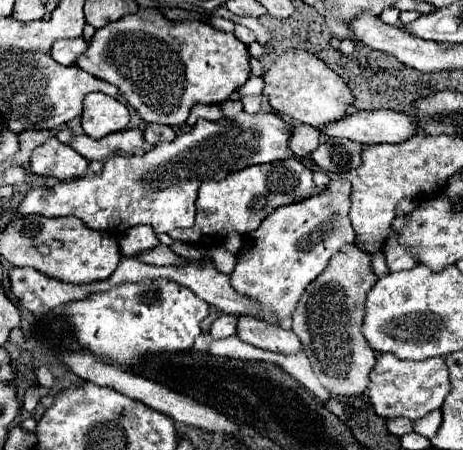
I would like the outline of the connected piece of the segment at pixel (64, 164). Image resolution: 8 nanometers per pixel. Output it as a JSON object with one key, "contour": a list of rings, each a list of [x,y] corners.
{"contour":[[[49,138],[43,146],[33,150],[29,172],[39,176],[53,176],[57,180],[71,180],[85,176],[85,158],[57,138]]]}

